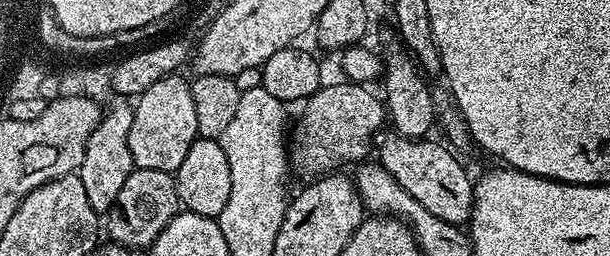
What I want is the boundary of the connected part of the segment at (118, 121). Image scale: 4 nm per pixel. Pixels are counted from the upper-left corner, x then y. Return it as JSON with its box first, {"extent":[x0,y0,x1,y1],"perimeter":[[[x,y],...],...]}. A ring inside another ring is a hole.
{"extent":[77,100,135,215],"perimeter":[[[116,100],[116,105],[104,112],[103,117],[93,135],[89,135],[89,143],[85,147],[85,159],[81,159],[77,176],[85,183],[85,195],[89,195],[89,203],[93,203],[95,212],[103,215],[113,207],[113,203],[125,187],[125,179],[129,179],[135,168],[133,155],[129,151],[129,127],[133,127],[134,108],[126,100]]]}

